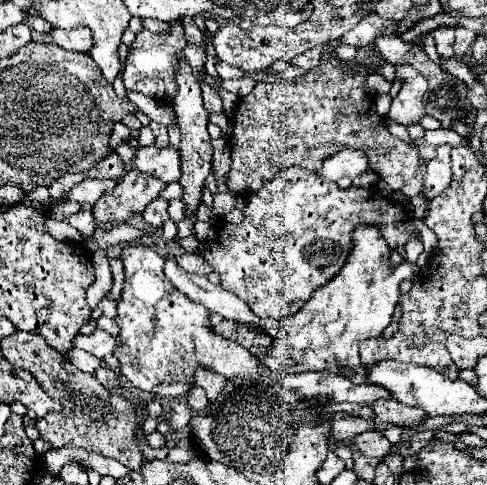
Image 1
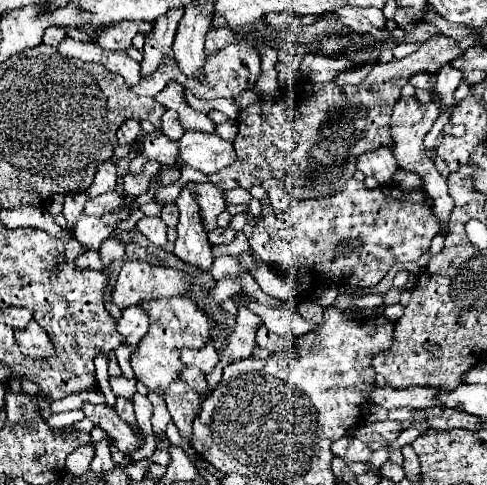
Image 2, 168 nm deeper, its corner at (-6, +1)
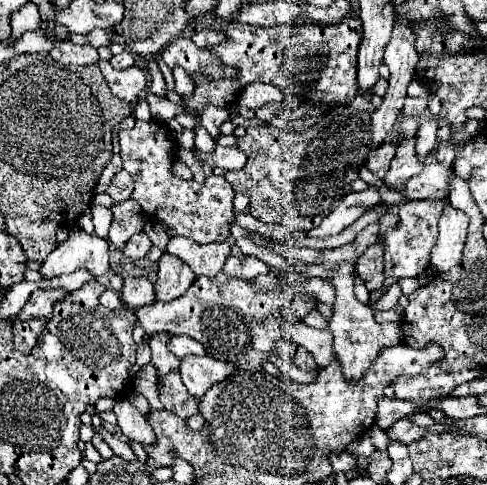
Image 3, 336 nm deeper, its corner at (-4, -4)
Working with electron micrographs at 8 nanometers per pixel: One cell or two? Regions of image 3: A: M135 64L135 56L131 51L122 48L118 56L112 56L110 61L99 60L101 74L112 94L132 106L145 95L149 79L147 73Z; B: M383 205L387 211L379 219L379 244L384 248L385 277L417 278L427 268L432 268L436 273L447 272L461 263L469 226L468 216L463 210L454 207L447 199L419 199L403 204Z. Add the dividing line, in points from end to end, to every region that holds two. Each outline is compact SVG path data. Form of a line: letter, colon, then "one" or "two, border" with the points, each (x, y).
A: two, border (110, 61), (109, 63), (118, 69), (133, 65)
B: two, border (446, 199), (438, 218), (437, 239), (430, 251), (430, 267)

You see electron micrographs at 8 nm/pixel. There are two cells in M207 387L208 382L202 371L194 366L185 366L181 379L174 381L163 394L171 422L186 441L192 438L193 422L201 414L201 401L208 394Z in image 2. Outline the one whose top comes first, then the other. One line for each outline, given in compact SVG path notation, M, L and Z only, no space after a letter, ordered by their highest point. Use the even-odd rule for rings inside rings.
M185 366L181 374L181 379L188 384L191 389L194 389L198 395L205 396L208 394L206 376L202 371L194 368L194 366Z
M177 379L163 394L167 409L171 415L171 422L176 425L179 434L190 441L193 432L193 422L201 414L203 396L198 395L182 379Z

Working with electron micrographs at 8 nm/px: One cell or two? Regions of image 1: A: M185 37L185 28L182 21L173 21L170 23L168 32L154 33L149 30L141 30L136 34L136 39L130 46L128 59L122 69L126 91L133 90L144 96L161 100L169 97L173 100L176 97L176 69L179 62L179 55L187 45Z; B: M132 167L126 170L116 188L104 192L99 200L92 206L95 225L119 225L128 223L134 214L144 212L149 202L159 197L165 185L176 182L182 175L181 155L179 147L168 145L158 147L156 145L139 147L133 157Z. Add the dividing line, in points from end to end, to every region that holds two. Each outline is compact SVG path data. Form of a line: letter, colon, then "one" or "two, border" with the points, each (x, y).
A: one
B: two, border (131, 167), (142, 173), (153, 175), (164, 185)

